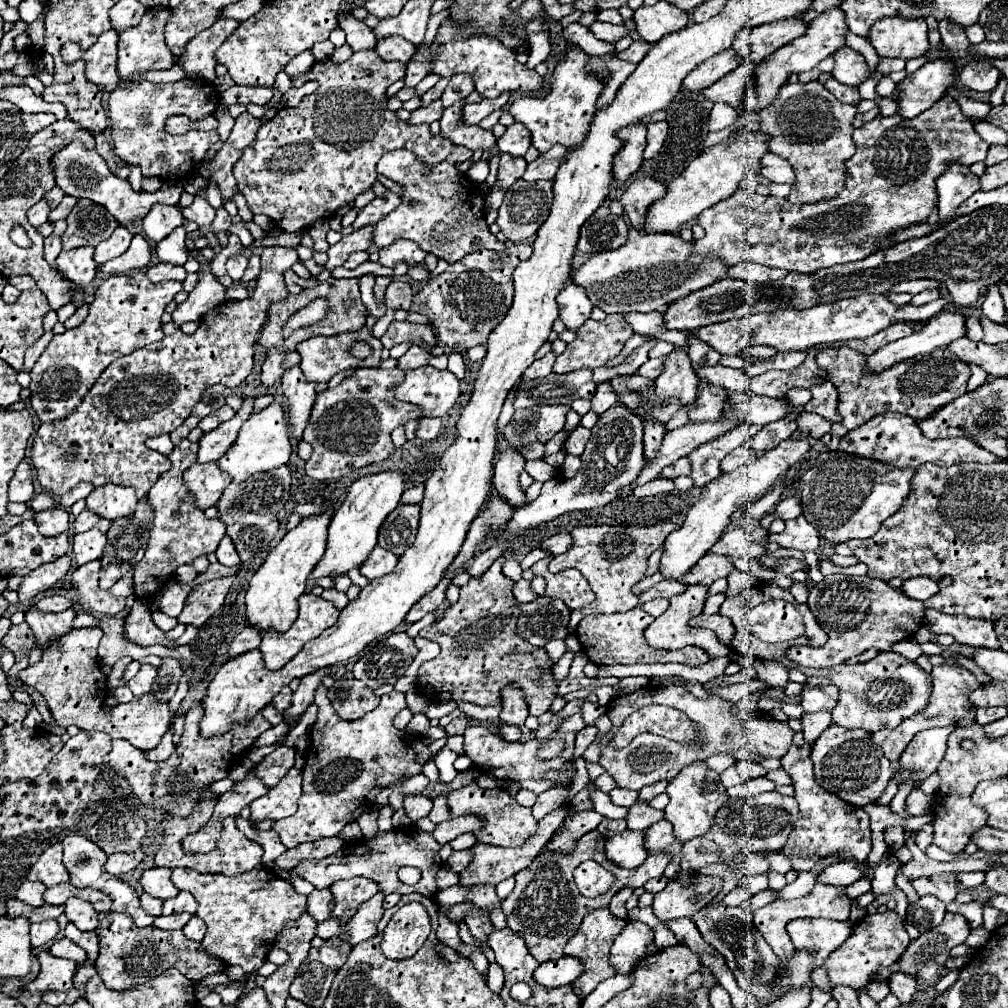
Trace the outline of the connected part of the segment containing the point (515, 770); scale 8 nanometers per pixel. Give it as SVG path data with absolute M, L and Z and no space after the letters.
M469 726L465 730L465 754L473 760L473 764L477 768L481 768L485 774L499 778L499 780L538 780L543 777L547 770L556 770L563 766L563 762L567 762L567 754L573 754L573 740L575 740L575 732L567 732L555 734L557 740L565 742L565 750L551 760L541 760L537 758L537 750L541 746L539 740L529 740L529 742L503 742L497 734L489 732L483 726Z

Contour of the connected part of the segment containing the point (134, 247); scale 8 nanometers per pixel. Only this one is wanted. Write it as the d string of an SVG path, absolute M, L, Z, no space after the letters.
M133 236L131 246L127 248L127 252L123 252L121 256L109 260L105 266L101 264L99 270L103 274L125 274L129 270L141 270L147 268L151 262L151 246L143 236Z

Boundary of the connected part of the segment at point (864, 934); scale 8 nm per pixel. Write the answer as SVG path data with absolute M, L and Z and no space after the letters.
M895 910L865 916L855 926L849 940L845 940L845 944L841 948L837 948L837 952L833 952L833 956L829 956L825 960L825 964L829 968L831 984L835 984L835 986L847 984L853 988L863 988L867 984L867 980L871 978L871 974L879 966L891 966L901 956L901 952L909 946L909 942L911 942L911 938L905 930L905 922Z

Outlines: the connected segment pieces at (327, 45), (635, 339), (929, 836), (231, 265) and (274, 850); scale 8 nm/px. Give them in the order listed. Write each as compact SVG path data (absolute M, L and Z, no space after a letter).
M330 40L324 42L317 42L311 48L311 52L314 55L316 61L325 61L331 58L335 51L335 46Z
M633 334L627 342L625 342L625 346L623 346L623 352L613 360L613 362L609 362L609 366L613 366L613 364L619 364L621 362L621 358L625 358L631 350L635 350L637 346L641 346L645 340L651 340L651 336L645 336L645 334Z
M925 826L923 830L919 830L917 846L919 846L921 850L927 850L931 844L933 844L933 828L931 828L931 826Z
M241 254L231 256L231 258L227 260L227 276L231 276L233 280L241 280L247 264L249 264L249 260L247 260L245 256L241 256Z
M240 815L235 817L235 823L237 828L239 828L249 840L253 840L253 842L257 842L257 844L263 846L263 850L265 850L265 854L263 854L263 864L275 862L275 860L285 852L285 846L281 844L281 840L279 840L279 836L277 836L275 830L263 832L263 830L255 828L249 820L241 818Z

